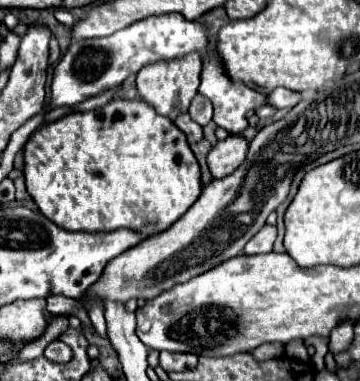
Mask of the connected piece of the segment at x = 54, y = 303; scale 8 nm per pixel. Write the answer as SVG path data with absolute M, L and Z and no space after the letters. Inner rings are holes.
M48 296L46 298L46 310L50 314L70 314L72 312L72 316L79 318L83 325L92 325L86 310L82 310L80 304L76 304L76 300L66 298L66 296Z

